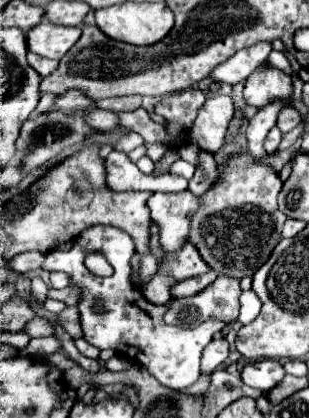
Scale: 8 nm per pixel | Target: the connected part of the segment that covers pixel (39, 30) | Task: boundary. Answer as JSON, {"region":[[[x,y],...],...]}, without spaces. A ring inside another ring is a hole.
{"region":[[[42,21],[26,33],[26,45],[32,53],[60,61],[66,51],[78,41],[80,27],[62,27],[50,21]]]}

